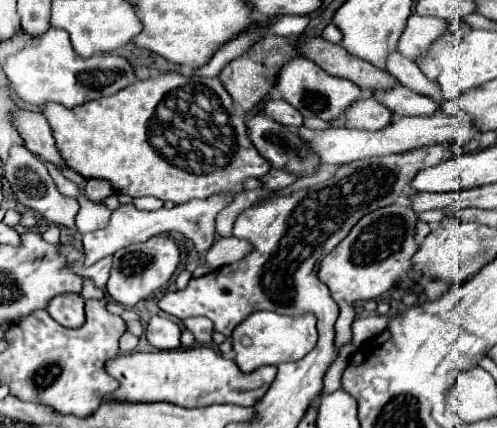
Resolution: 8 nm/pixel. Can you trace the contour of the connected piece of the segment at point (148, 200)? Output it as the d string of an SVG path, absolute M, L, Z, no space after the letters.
M137 197L137 199L133 199L133 205L141 211L153 211L153 209L159 209L163 203L155 197Z

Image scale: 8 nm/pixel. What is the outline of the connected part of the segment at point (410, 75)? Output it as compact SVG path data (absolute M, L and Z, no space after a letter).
M391 53L387 57L387 71L405 87L413 89L415 93L425 93L435 101L441 101L441 87L437 81L429 79L413 61L405 59L401 53Z

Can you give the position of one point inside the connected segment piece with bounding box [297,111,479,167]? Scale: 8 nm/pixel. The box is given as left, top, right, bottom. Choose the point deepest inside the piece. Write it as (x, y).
(333, 146)

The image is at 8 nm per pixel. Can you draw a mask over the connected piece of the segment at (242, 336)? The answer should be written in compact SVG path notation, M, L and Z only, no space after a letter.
M255 311L245 321L241 321L241 325L235 327L231 343L237 353L235 363L245 373L251 373L263 365L279 365L279 361L281 363L299 361L301 357L315 349L317 343L315 317L311 313L303 313L301 317L289 317L273 311Z

